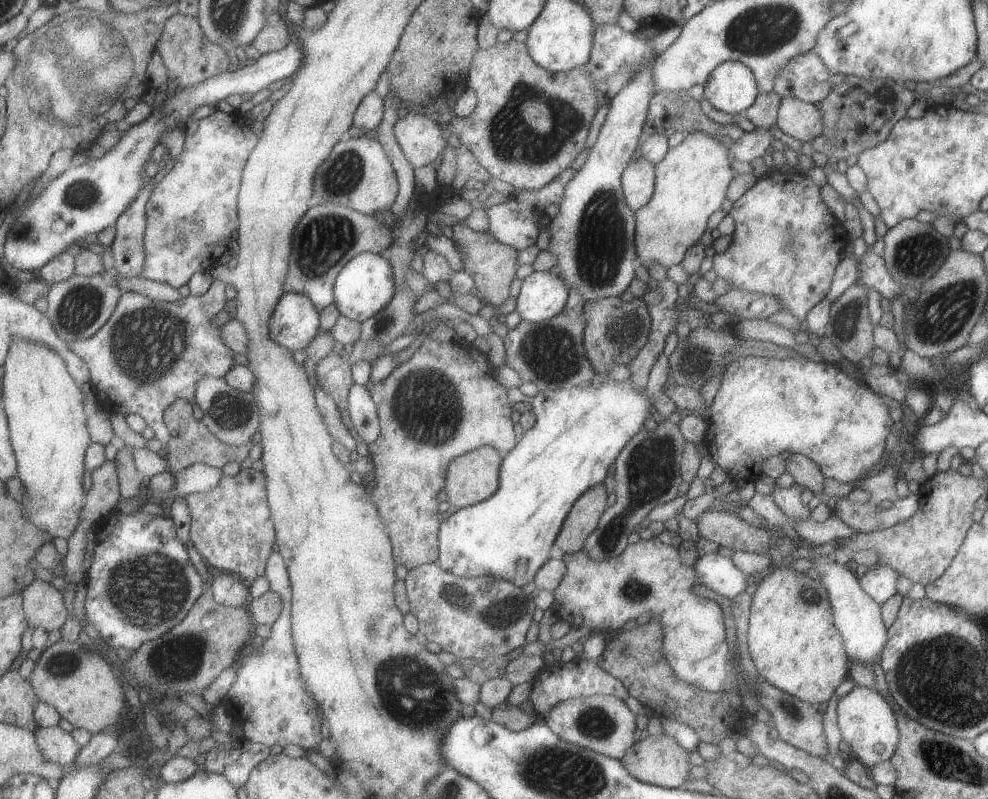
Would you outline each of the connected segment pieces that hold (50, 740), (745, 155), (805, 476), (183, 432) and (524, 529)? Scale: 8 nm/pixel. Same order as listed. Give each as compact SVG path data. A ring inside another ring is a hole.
M61 724L52 728L42 727L36 733L42 752L49 761L68 767L78 760L83 751L84 747L74 733L68 732Z
M756 127L751 132L745 132L737 141L730 143L729 157L732 162L749 162L758 157L763 157L770 144L774 142L775 136L769 127Z
M792 453L791 456L787 461L787 472L794 477L796 483L810 489L813 494L821 498L821 502L833 510L838 498L830 498L823 493L825 476L820 467L802 453Z
M177 400L168 411L166 411L166 420L171 428L173 439L168 446L170 470L175 474L180 471L190 468L196 463L208 463L218 468L224 468L228 462L236 460L241 463L251 456L253 445L235 446L224 442L217 434L212 432L212 429L206 424L206 421L201 421L195 413L195 405L189 400Z
M606 379L599 387L576 387L559 391L541 392L528 398L537 412L538 424L526 430L519 445L509 453L501 472L501 487L487 501L458 509L441 528L440 564L461 577L475 579L493 576L514 582L519 587L535 587L537 574L560 552L558 537L574 505L589 488L604 483L610 464L616 462L625 444L644 428L652 405L645 390L638 389L632 380Z

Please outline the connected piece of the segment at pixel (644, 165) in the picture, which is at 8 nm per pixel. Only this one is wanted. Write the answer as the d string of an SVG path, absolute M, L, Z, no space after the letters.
M641 156L625 168L621 180L625 184L626 200L630 208L637 211L645 207L654 196L655 164Z

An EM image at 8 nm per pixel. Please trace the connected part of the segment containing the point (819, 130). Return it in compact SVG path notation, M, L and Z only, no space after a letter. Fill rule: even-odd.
M794 97L781 100L777 112L777 124L784 134L800 142L816 140L826 132L826 123L819 105L805 103Z

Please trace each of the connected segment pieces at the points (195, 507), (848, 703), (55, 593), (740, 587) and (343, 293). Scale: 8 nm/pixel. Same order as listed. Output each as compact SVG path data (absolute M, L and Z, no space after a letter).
M254 465L242 469L235 476L226 475L220 486L212 492L190 493L188 496L193 512L192 542L197 544L200 551L208 559L212 567L241 574L250 585L256 580L267 576L269 560L278 550L279 536L277 524L273 517L273 508L269 499L269 476L262 468Z
M856 685L848 694L839 698L837 708L837 723L843 740L852 747L851 755L860 767L872 768L875 764L887 761L896 750L900 738L897 716L891 704L878 692L871 688Z
M35 579L24 593L25 612L33 630L40 627L49 632L64 628L72 614L67 605L65 590L58 590L50 581Z
M710 552L700 557L694 564L698 584L722 596L733 599L747 588L747 576L734 564L730 557Z
M368 251L354 258L338 277L336 303L348 318L365 323L395 301L398 289L393 261L386 258L383 253Z

